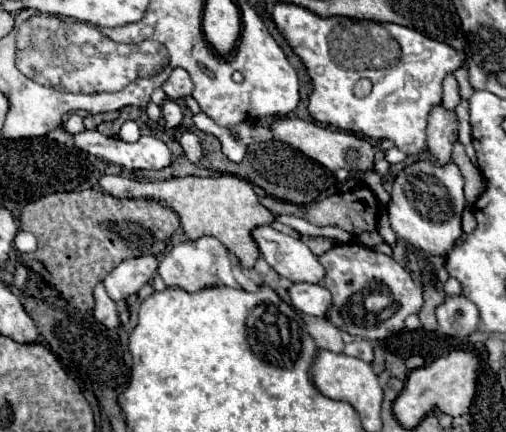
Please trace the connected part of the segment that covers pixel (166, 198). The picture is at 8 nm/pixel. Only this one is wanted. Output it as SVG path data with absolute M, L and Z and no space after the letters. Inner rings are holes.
M223 174L211 178L171 178L163 182L143 182L137 178L123 178L123 176L103 176L99 180L101 188L115 196L115 198L155 198L171 206L181 220L181 228L187 240L197 240L201 236L215 236L231 254L235 254L243 268L253 268L255 260L259 258L259 250L249 236L251 228L263 226L273 222L273 214L263 208L253 192L253 186L237 176Z

